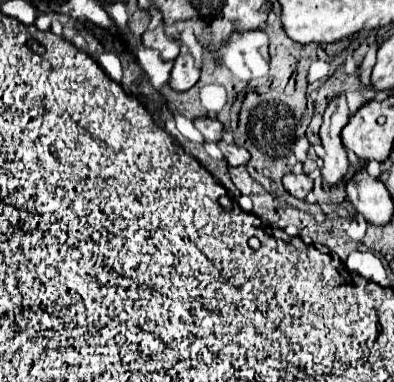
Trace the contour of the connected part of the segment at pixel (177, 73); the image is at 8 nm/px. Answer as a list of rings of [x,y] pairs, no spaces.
[[[190,53],[178,55],[178,59],[174,61],[174,69],[170,73],[170,87],[176,91],[188,91],[190,87],[196,85],[198,77],[200,69],[196,67],[192,55]]]

